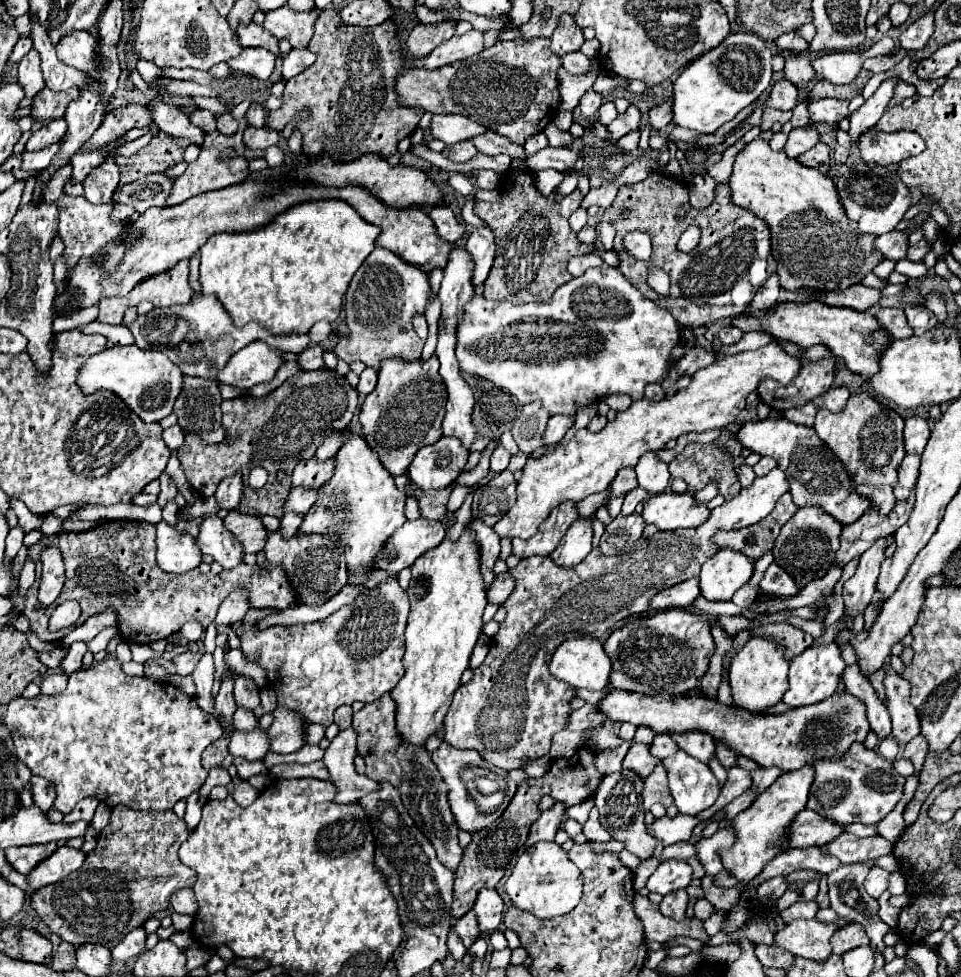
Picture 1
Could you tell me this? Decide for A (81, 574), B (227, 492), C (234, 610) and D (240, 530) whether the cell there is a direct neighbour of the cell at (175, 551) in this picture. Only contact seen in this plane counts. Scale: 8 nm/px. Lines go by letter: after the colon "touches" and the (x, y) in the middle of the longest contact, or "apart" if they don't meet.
A: touches (158, 564)
B: apart
C: apart
D: apart

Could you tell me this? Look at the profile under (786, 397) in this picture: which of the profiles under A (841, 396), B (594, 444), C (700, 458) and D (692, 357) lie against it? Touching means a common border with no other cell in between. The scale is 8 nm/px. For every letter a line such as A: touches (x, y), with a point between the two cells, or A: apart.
A: touches (821, 393)
B: touches (780, 382)
C: apart
D: apart

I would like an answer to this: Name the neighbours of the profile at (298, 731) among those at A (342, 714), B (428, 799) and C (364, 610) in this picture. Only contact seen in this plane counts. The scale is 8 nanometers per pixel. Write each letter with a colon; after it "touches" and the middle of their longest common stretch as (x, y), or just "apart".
A: apart
B: apart
C: touches (296, 710)

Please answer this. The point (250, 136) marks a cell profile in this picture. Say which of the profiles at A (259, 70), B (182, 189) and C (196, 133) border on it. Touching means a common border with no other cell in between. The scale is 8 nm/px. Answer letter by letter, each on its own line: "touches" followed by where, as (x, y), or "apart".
A: apart
B: touches (241, 138)
C: apart

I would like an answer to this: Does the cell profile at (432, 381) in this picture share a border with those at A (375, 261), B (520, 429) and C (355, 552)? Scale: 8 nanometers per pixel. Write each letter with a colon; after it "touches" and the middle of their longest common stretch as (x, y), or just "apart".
A: touches (397, 358)
B: apart
C: touches (377, 456)

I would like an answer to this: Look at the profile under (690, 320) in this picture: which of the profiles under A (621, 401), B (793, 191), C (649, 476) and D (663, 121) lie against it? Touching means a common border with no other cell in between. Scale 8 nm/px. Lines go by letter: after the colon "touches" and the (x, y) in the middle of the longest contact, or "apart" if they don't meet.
A: apart
B: touches (754, 215)
C: apart
D: apart

